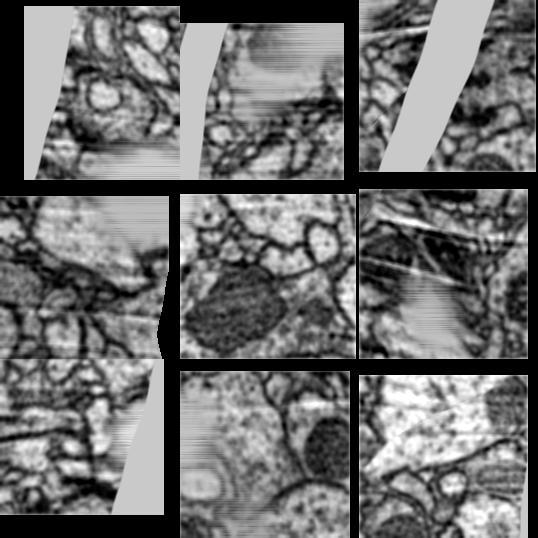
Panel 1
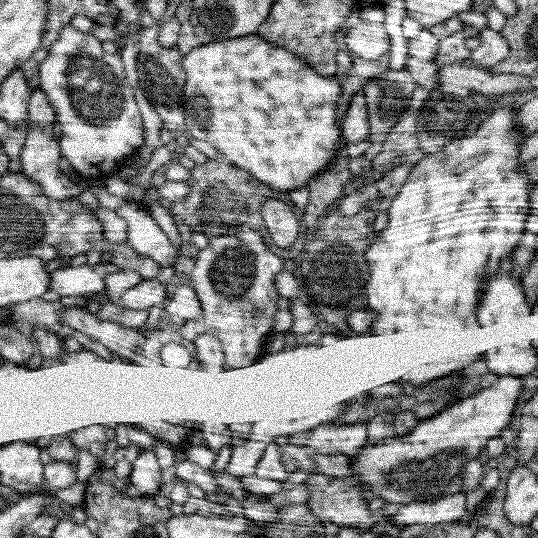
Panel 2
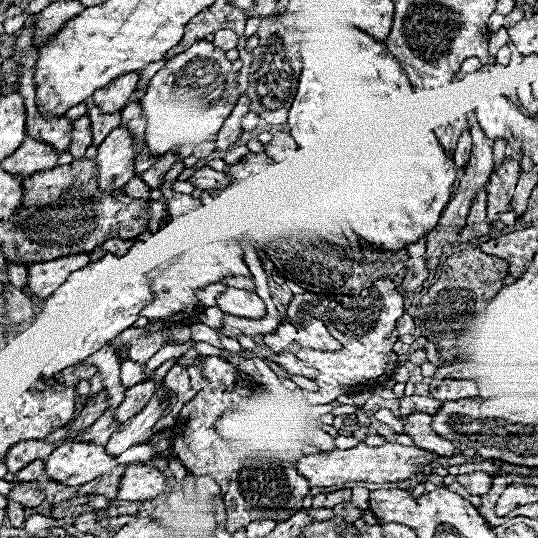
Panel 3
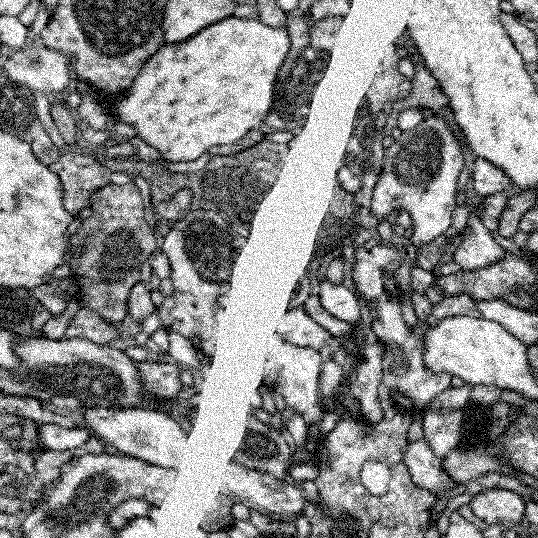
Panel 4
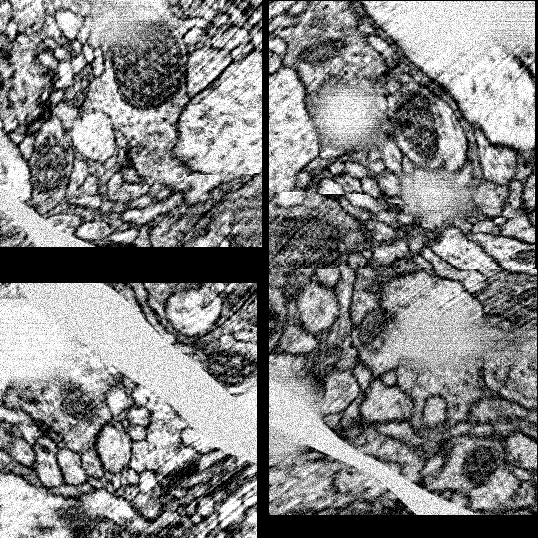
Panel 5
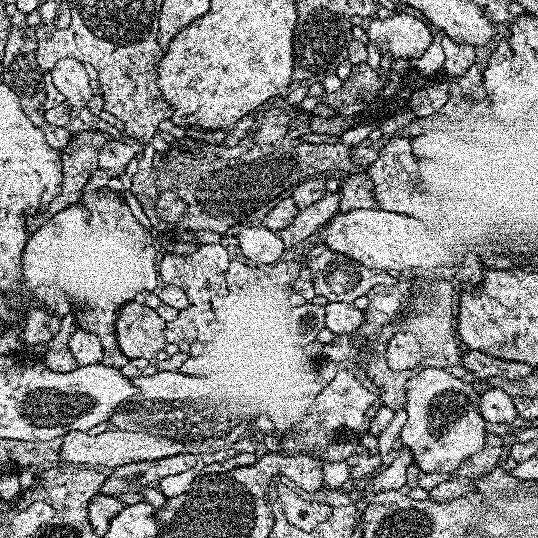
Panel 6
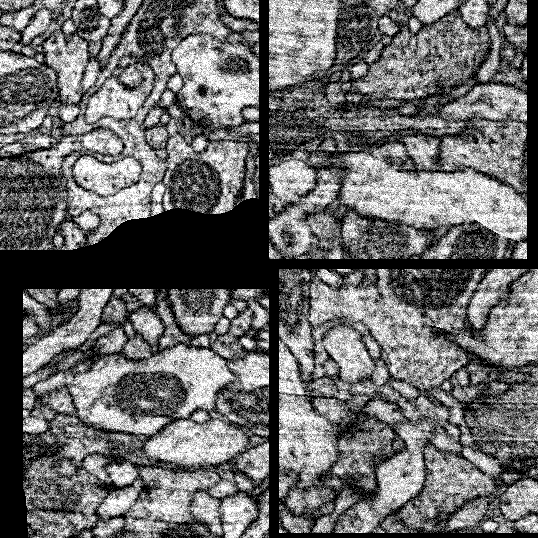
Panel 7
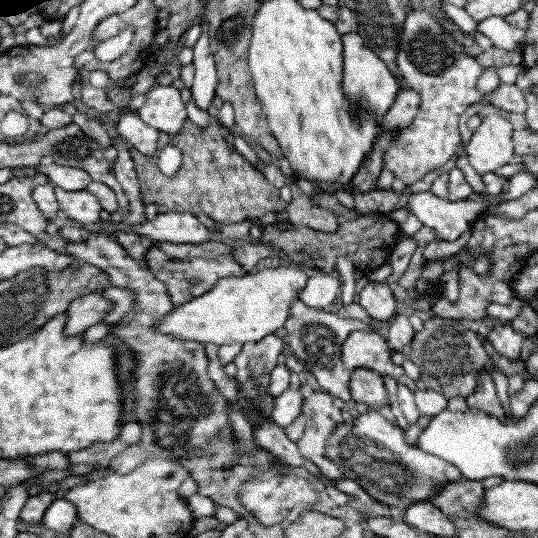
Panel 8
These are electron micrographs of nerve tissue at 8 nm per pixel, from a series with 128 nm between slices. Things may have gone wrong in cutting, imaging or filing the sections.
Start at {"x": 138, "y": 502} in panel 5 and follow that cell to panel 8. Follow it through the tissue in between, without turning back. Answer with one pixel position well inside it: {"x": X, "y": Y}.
{"x": 369, "y": 387}

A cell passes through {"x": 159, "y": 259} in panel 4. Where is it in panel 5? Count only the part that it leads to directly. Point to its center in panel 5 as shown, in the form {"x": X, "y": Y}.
{"x": 140, "y": 417}

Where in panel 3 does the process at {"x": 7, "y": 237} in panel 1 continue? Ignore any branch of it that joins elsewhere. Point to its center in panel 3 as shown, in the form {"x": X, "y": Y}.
{"x": 214, "y": 254}

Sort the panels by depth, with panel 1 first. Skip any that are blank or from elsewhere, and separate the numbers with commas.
1, 2, 3, 4, 5, 6, 7, 8

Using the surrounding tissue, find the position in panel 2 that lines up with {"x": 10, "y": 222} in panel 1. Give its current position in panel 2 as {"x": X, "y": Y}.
{"x": 58, "y": 281}

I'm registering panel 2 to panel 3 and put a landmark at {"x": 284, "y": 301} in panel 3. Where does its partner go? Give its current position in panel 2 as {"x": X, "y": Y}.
{"x": 195, "y": 265}

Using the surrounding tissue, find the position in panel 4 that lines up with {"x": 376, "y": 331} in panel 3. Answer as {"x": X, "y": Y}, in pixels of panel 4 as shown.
{"x": 191, "y": 266}

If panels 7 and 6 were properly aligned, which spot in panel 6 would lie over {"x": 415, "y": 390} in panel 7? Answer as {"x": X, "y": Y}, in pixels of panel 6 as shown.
{"x": 127, "y": 128}

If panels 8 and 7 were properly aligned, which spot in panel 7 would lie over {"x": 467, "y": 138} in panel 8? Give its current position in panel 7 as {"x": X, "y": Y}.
{"x": 371, "y": 356}

